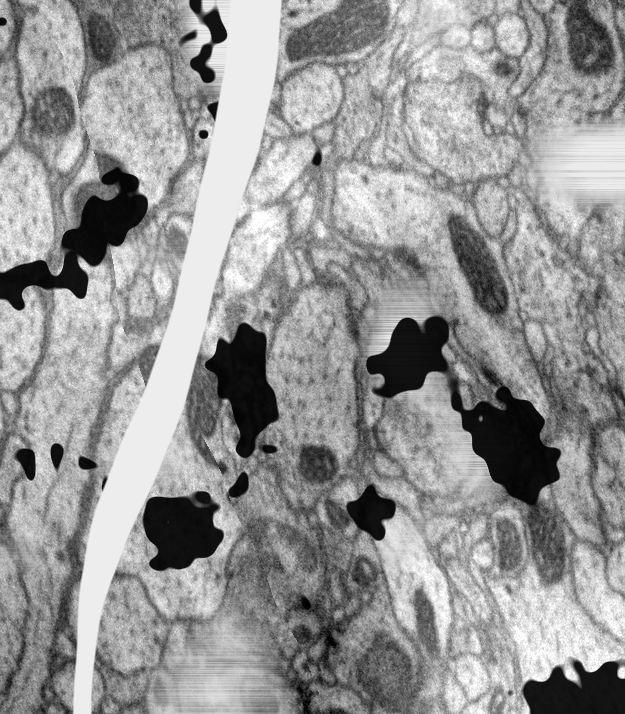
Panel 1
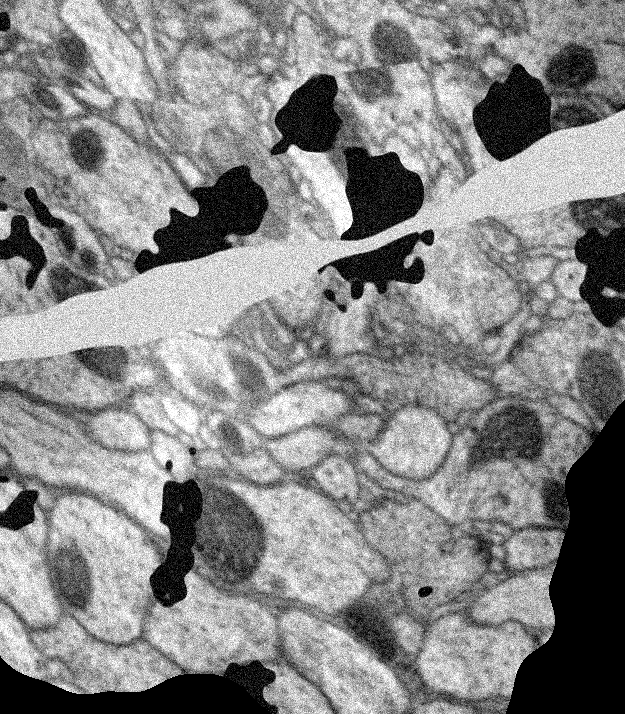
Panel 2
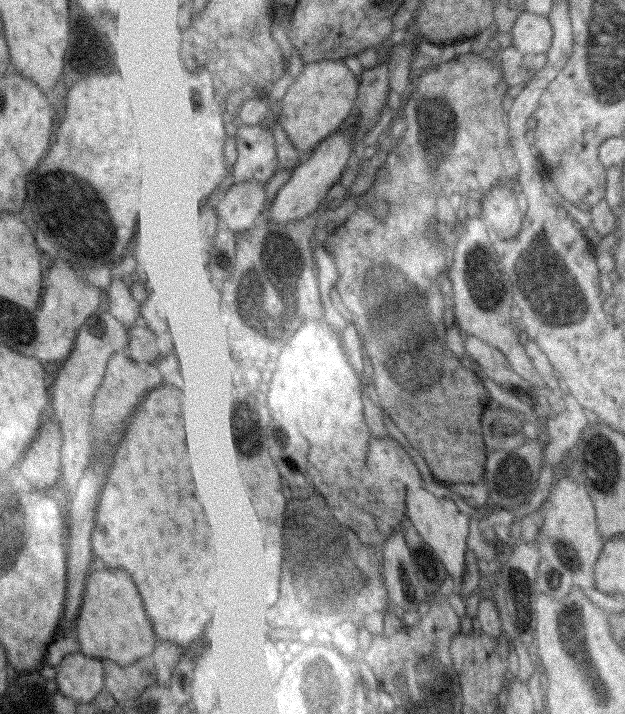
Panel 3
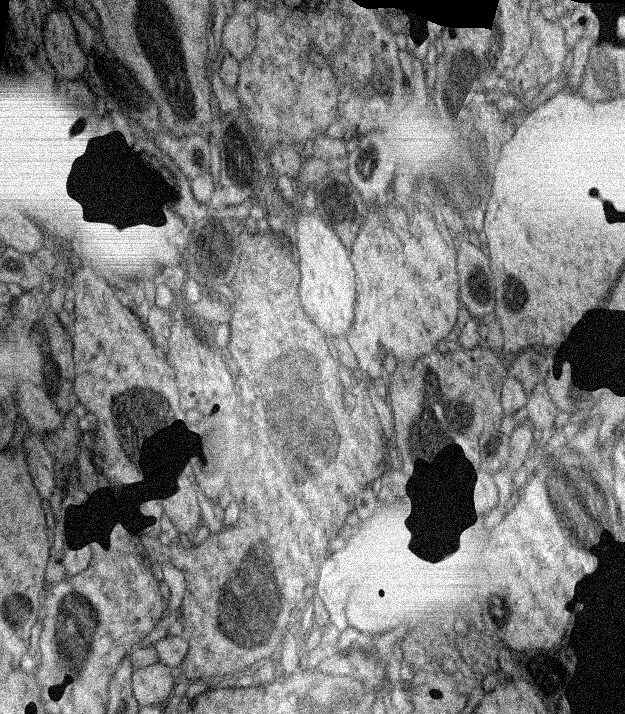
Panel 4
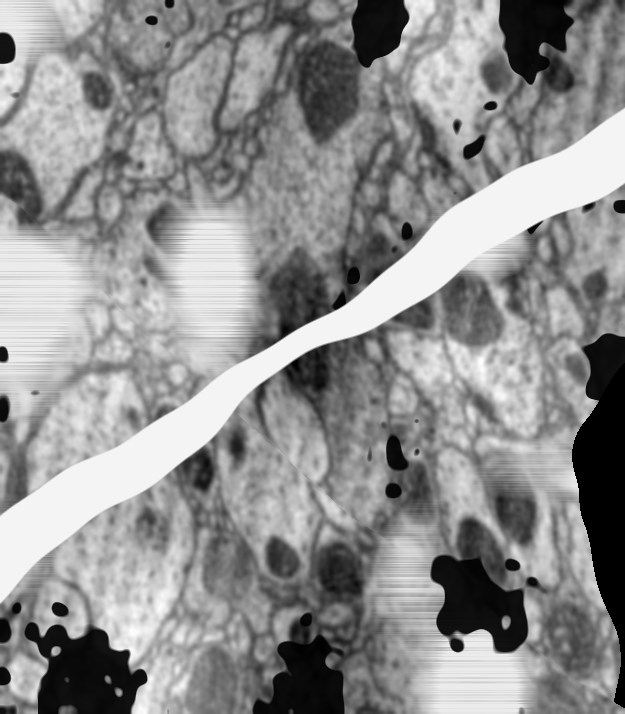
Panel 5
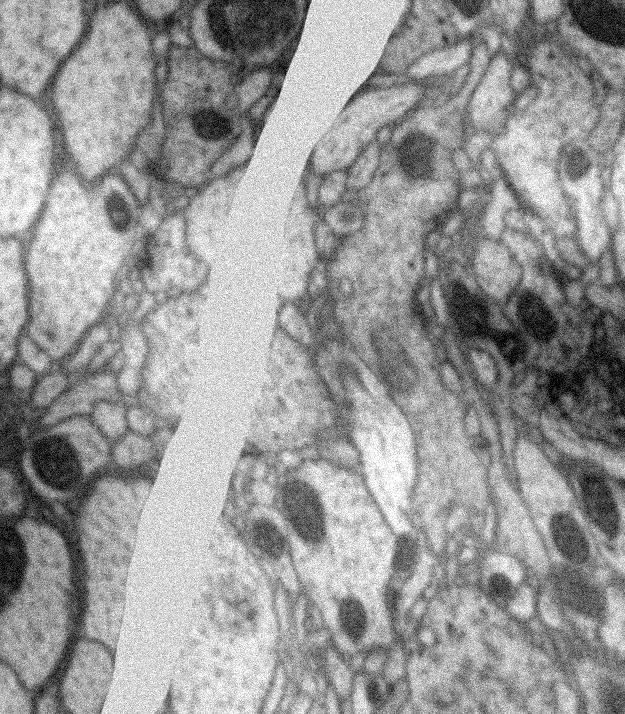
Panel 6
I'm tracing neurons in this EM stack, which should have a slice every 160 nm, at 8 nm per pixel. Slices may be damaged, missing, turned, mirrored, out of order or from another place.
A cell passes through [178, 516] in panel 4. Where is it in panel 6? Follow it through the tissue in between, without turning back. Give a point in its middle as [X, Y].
[499, 273]

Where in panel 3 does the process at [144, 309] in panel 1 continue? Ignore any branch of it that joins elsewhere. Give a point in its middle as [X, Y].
[142, 339]

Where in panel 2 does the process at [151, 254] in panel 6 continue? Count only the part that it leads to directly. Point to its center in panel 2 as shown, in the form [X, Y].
[337, 476]

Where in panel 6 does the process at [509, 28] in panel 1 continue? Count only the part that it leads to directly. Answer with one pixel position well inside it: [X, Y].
[492, 104]

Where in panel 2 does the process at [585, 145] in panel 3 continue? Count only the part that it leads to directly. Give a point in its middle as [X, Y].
[582, 209]

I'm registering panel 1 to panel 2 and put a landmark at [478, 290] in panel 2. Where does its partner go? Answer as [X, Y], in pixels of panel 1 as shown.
[442, 105]

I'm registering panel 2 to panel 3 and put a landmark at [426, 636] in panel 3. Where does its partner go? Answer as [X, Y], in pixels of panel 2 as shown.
[17, 22]

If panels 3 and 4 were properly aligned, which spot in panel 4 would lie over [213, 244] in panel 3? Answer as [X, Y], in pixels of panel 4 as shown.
[491, 467]

